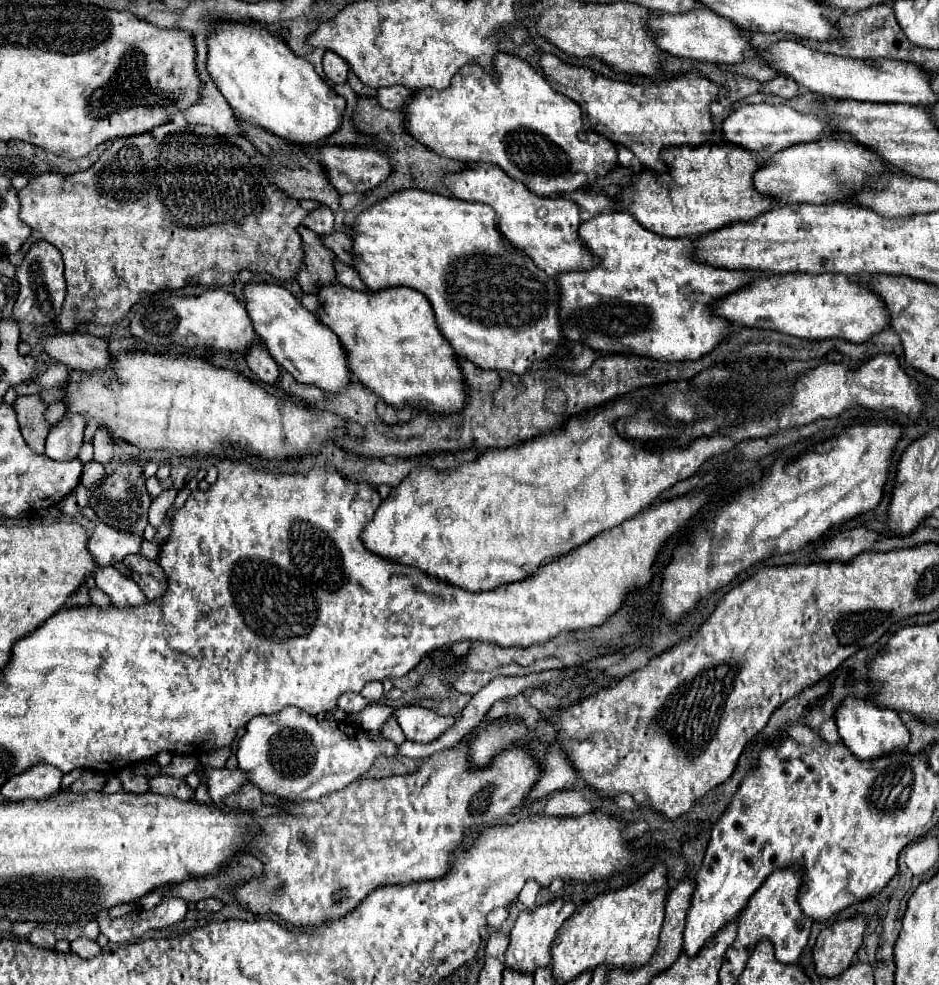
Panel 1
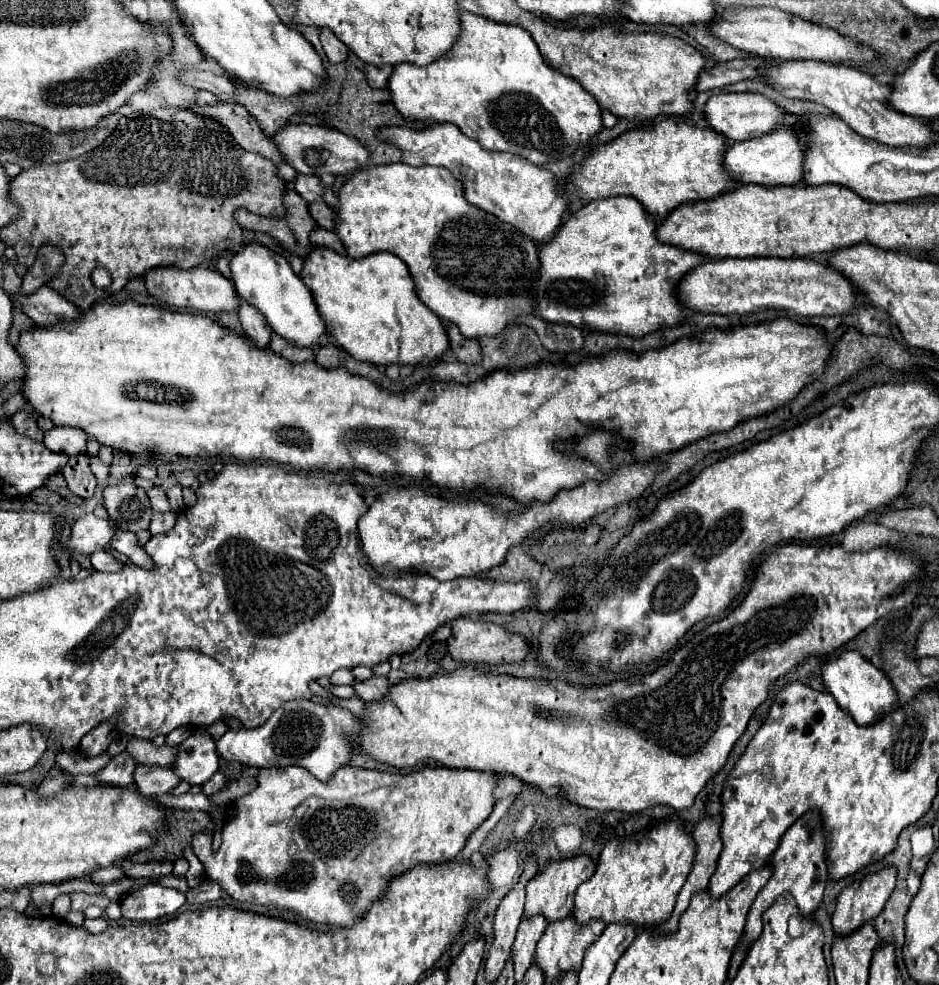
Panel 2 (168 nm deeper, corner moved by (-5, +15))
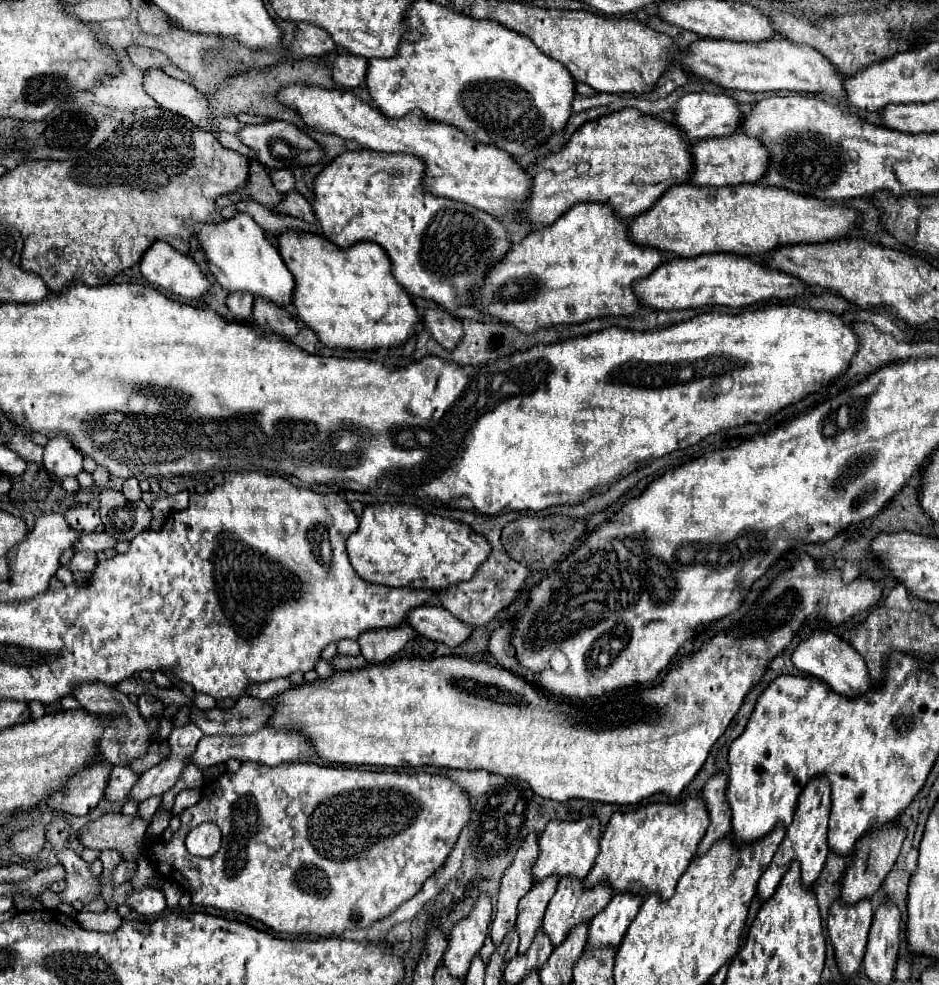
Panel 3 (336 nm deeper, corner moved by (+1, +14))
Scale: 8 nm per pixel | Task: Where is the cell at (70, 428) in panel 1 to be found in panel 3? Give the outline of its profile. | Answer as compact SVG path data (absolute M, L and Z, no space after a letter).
M62 435L52 437L44 447L44 471L56 479L76 477L82 471L82 453Z

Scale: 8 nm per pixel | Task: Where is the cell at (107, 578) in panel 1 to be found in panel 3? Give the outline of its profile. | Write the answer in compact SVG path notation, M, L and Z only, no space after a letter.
M76 551L74 557L70 559L70 563L66 565L72 573L74 571L94 571L96 567L96 553L90 551Z

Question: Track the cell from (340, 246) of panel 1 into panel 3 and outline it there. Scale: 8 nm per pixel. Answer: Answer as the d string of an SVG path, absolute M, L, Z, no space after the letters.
M288 191L284 193L284 205L280 205L280 213L288 213L292 217L298 217L306 223L316 223L312 205L296 191Z

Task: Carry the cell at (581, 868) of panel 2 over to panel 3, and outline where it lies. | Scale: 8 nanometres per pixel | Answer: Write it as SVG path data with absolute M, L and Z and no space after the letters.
M582 817L578 821L550 821L540 837L540 857L534 865L534 881L542 881L548 875L576 875L584 879L594 865L596 855L600 853L600 821L596 817Z

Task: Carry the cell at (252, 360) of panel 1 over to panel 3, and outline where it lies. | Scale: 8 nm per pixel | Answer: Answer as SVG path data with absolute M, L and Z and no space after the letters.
M228 293L228 297L226 297L228 309L240 321L248 319L252 315L252 303L254 303L254 297L250 293Z

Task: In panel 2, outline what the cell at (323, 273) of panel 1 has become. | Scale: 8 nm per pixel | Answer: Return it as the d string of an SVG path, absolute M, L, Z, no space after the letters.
M296 190L286 192L284 204L288 208L288 216L274 220L274 218L260 218L248 210L236 210L234 218L236 222L254 232L266 232L272 238L276 238L288 252L306 258L312 252L312 242L310 242L310 232L316 230L316 222L312 220L308 212L308 202L298 196Z

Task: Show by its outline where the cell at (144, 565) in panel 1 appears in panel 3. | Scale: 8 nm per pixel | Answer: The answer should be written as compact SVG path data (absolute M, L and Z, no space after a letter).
M82 533L80 541L76 543L76 551L104 551L104 549L112 549L116 545L116 539L110 537L108 533Z

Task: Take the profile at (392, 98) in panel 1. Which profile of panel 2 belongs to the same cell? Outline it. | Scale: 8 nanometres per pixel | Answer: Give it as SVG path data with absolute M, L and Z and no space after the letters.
M386 64L386 66L366 66L366 80L372 88L386 88L388 86L388 78L392 74L392 66Z

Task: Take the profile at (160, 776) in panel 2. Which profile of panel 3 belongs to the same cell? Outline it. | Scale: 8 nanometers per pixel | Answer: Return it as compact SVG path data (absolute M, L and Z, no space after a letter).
M114 767L108 777L108 785L104 789L104 797L112 803L126 801L132 785L138 781L138 773L134 773L130 767Z

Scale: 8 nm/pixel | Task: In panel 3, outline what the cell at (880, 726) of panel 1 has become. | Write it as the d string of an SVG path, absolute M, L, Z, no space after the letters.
M824 629L812 631L812 635L800 641L798 647L794 649L792 663L796 669L826 681L836 693L844 697L858 697L870 689L870 677L864 667L864 659L860 657L860 653L856 653L856 649L852 649L850 643L846 643L832 631L824 631Z

